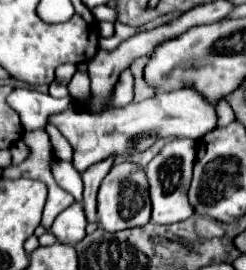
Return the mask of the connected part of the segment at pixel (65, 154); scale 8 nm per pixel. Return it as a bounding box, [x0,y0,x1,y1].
[46,123,73,161]

